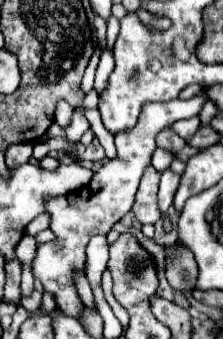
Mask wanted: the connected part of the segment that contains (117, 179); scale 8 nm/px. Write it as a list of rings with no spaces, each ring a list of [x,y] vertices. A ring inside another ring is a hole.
[[[193,97],[189,101],[183,99],[171,99],[171,101],[149,101],[143,105],[141,115],[137,119],[137,125],[117,133],[115,145],[117,145],[117,159],[111,159],[107,165],[103,165],[91,179],[91,185],[61,195],[61,197],[49,197],[45,201],[45,213],[51,217],[49,229],[53,231],[55,239],[49,243],[39,243],[35,259],[31,263],[31,273],[35,279],[41,281],[45,291],[51,291],[57,299],[57,307],[69,315],[77,317],[83,309],[81,299],[77,297],[75,285],[73,285],[73,269],[83,269],[85,265],[85,247],[89,239],[97,233],[107,233],[133,205],[135,193],[139,189],[143,171],[151,165],[151,155],[155,151],[155,137],[161,129],[169,127],[177,119],[189,119],[193,115],[199,115],[201,107],[205,105],[205,97]]]

